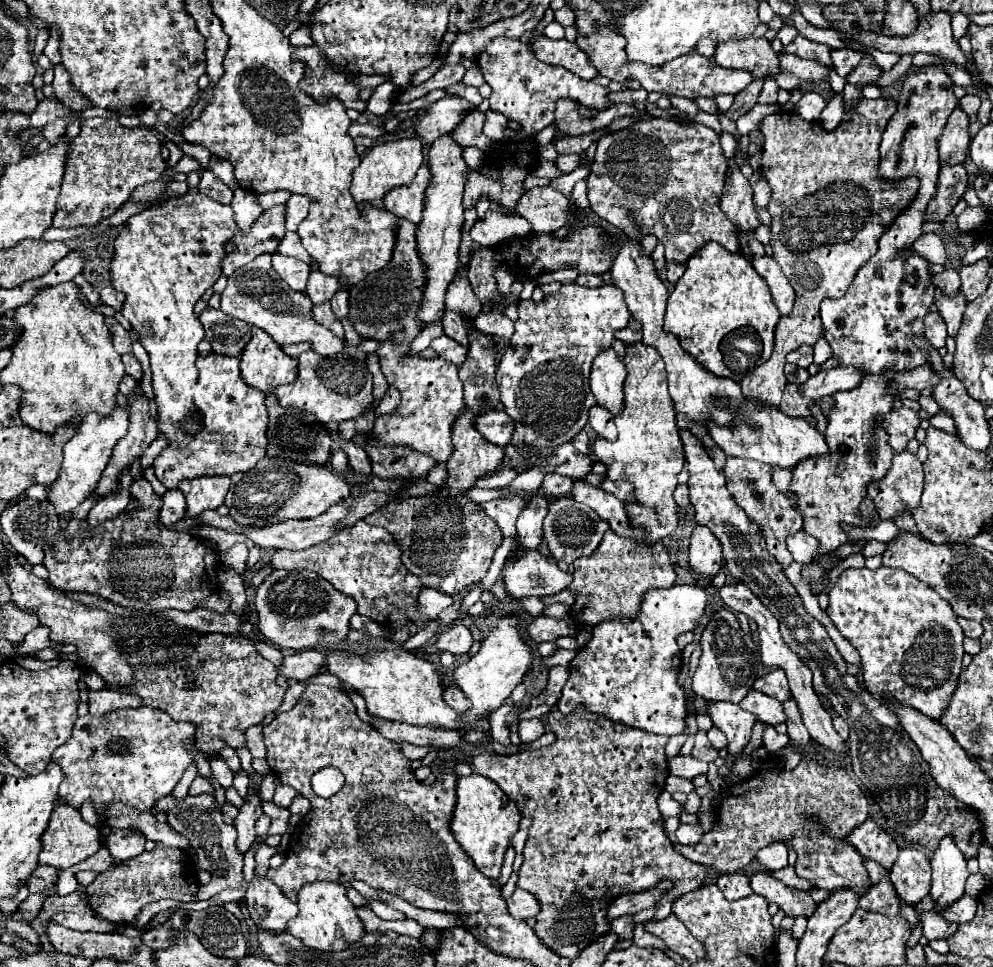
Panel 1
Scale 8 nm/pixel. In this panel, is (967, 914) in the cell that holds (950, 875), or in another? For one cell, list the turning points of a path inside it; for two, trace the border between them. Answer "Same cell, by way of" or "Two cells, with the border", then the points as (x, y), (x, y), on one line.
Two cells, with the border (942, 914), (944, 908), (947, 908), (950, 904), (955, 903), (955, 901), (959, 900), (965, 893)

